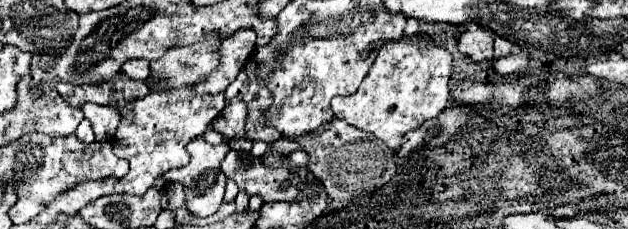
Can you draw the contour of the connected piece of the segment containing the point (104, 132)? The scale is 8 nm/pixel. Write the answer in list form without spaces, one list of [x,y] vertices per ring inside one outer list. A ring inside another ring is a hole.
[[[82,103],[82,113],[84,117],[92,123],[94,127],[94,137],[98,143],[106,143],[108,139],[114,137],[114,131],[120,123],[120,113],[114,105],[110,107],[98,107],[98,103]]]

